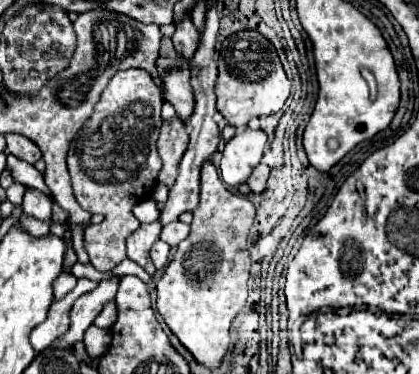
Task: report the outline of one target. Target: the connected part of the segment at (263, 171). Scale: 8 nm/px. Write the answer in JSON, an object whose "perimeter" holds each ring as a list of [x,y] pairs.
{"perimeter":[[[261,162],[255,170],[253,170],[253,174],[251,174],[251,178],[249,178],[249,188],[255,192],[255,194],[259,194],[259,192],[263,192],[265,190],[265,182],[267,182],[267,178],[269,178],[269,166],[265,164],[265,162]]]}

